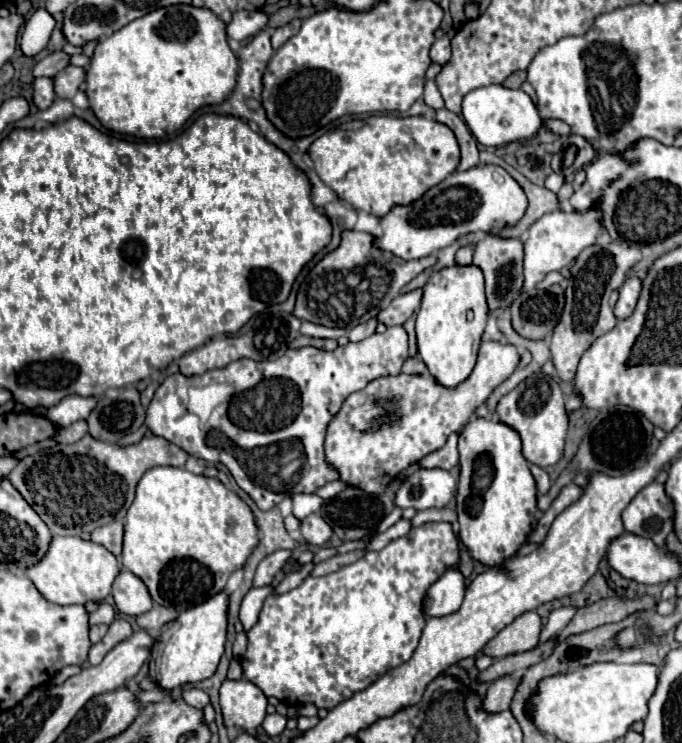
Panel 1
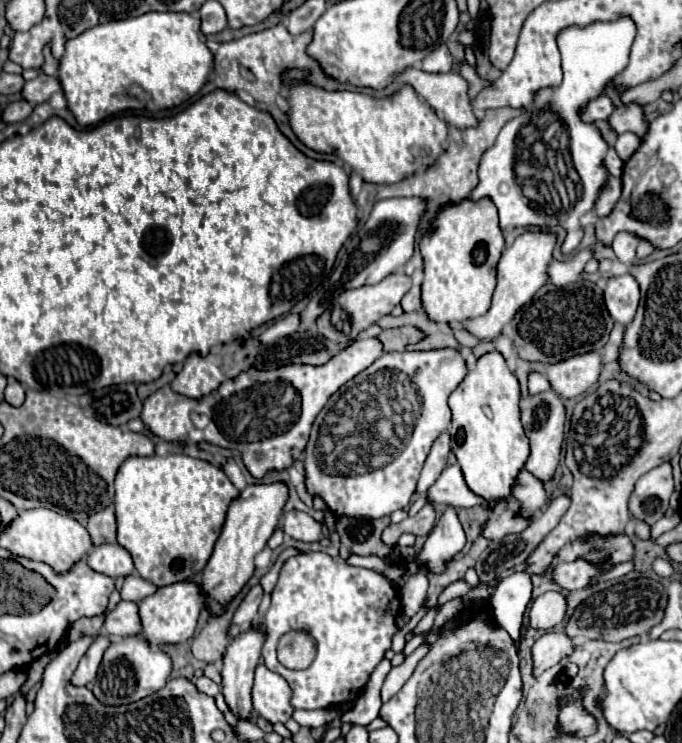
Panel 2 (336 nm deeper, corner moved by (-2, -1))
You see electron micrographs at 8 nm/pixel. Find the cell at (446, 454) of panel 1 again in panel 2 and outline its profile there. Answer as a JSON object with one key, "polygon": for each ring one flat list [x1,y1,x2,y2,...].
{"polygon":[[442,433,434,441,432,451,430,451,430,455,428,455,428,459,424,463,424,469,422,469,422,475,420,475,420,481,418,481,418,489,416,489,418,493,424,493,438,479,438,475,446,467,448,453,450,453,450,435]]}

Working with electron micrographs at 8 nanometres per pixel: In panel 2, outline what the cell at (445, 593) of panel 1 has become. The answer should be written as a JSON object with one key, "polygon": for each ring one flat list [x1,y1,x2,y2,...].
{"polygon":[[444,507,438,525,426,537,422,549,414,555,414,561,426,567,430,573,444,573,448,563,464,549,466,535,452,507]]}

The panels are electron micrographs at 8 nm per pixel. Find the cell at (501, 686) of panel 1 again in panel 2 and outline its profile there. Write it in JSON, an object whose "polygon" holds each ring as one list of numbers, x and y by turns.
{"polygon":[[546,633,542,635,534,647,532,647,532,661,534,661,534,677,538,677,542,671,550,669,558,661,562,661,566,655,572,653,572,643,564,633]]}

